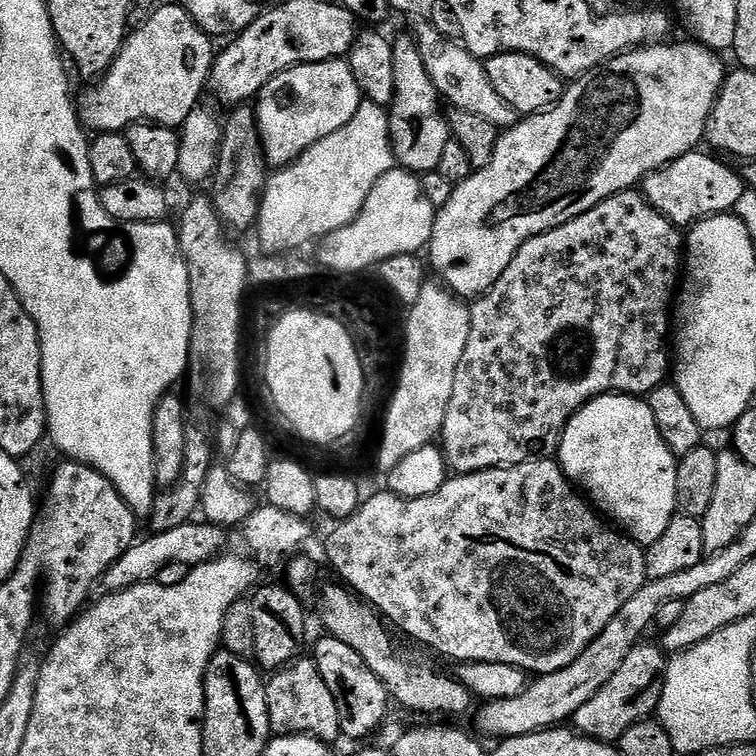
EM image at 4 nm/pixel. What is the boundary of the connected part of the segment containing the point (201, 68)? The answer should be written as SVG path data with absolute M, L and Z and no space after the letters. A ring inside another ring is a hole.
M161 3L147 17L140 29L133 31L125 39L119 56L112 61L108 71L89 92L79 93L78 111L80 122L93 133L123 133L131 124L161 124L167 128L179 129L190 118L190 114L201 103L200 95L205 95L208 76L212 73L214 59L213 37L200 29L194 18L186 11L183 3Z

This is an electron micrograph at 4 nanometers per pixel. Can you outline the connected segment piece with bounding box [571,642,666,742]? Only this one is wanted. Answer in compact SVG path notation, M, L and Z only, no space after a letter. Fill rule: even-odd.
M641 642L626 654L626 662L615 672L614 678L586 702L586 706L573 714L571 723L575 731L582 736L589 736L591 740L605 742L619 742L622 734L630 730L638 722L649 719L660 707L660 695L664 689L664 669L666 667L666 653L659 643L647 644Z

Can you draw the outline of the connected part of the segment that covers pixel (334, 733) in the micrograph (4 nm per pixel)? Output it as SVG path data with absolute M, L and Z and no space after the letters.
M297 658L291 664L273 671L267 677L264 689L270 726L277 737L306 735L327 745L331 745L332 740L341 739L338 702L334 702L330 686L322 682L322 674L318 674L316 663L311 658Z

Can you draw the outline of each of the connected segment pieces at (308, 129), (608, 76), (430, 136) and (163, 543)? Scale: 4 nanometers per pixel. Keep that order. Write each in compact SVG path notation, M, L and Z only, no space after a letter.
M344 58L279 72L260 91L254 104L265 161L276 170L293 164L310 146L334 134L334 130L342 130L342 126L358 114L361 99L358 83Z
M661 42L633 48L620 56L615 56L612 60L606 61L605 64L600 64L598 67L590 69L585 76L575 77L565 87L564 94L560 97L558 103L553 104L548 111L525 115L523 118L517 119L512 127L503 129L497 135L494 158L490 158L490 162L486 167L475 169L472 176L466 178L466 182L455 185L450 194L450 202L446 202L446 206L439 208L436 213L436 221L432 227L432 236L428 240L426 256L429 256L427 256L427 259L430 261L431 271L433 268L441 276L437 277L443 281L449 292L461 298L469 298L468 296L479 298L483 296L494 286L494 282L498 282L498 278L502 278L502 270L506 270L506 266L510 266L514 254L518 254L518 250L527 240L543 232L554 230L558 226L586 214L586 210L598 206L598 202L602 202L614 194L635 189L652 172L666 167L688 152L701 147L706 122L714 110L714 102L720 96L720 88L724 84L726 67L724 68L723 62L719 60L721 57L715 51L704 47L700 43L672 43Z
M411 35L393 39L391 46L394 92L387 114L392 155L395 163L405 172L435 172L439 169L442 153L446 151L446 142L450 138L448 117L445 109L440 109L440 91L434 86L430 74L426 74L426 62L422 62L422 54Z
M189 522L178 526L177 529L166 530L149 535L149 540L141 539L132 544L122 558L110 570L106 570L102 581L102 588L105 593L121 592L130 586L139 584L150 584L157 579L163 567L171 563L184 563L186 567L193 569L198 564L205 564L208 560L214 560L225 551L224 536L225 529L207 522Z

